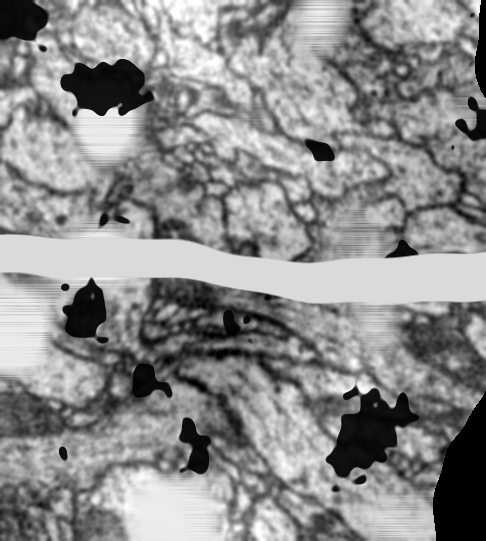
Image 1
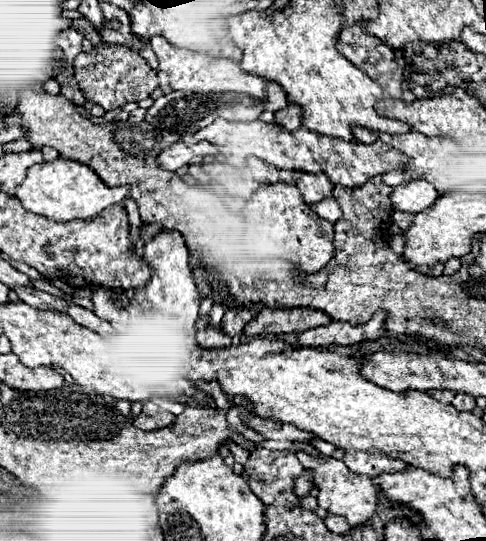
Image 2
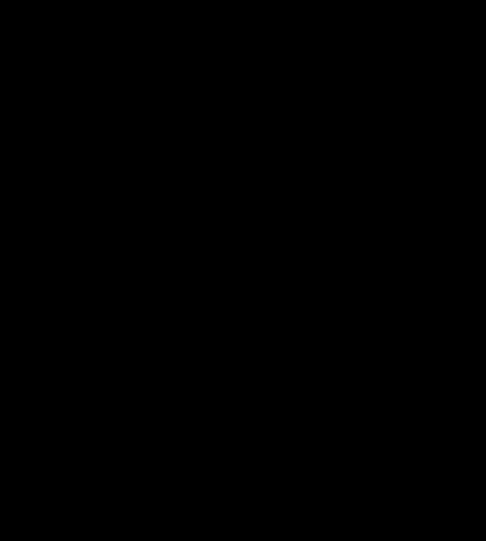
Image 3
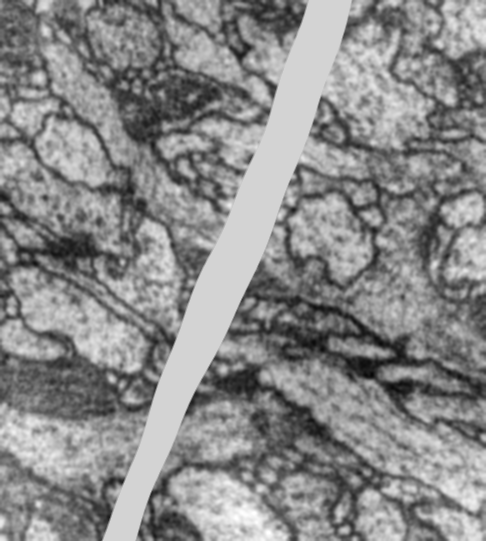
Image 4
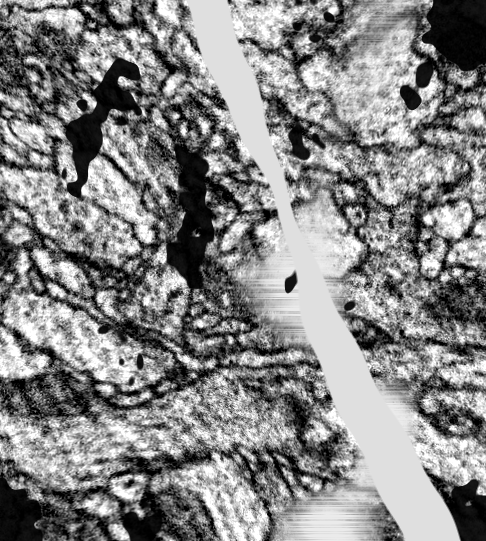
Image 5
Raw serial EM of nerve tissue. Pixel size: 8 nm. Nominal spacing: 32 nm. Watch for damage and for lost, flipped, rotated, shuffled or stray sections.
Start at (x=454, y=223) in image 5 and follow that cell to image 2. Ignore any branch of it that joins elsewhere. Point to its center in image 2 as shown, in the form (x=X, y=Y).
(x=421, y=195)

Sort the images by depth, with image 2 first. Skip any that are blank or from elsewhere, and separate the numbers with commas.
2, 4, 1, 5

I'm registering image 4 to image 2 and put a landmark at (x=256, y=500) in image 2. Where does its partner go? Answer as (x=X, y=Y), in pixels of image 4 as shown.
(x=280, y=524)

